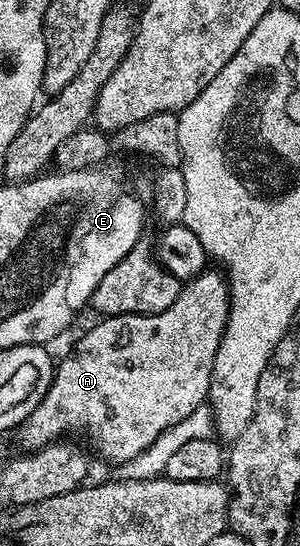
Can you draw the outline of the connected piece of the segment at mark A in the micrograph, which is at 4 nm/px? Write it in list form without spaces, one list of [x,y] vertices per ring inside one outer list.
[[[208,269],[201,272],[197,278],[186,280],[179,288],[177,301],[173,301],[173,305],[169,305],[169,309],[158,311],[155,315],[108,315],[100,318],[98,320],[100,323],[93,324],[76,341],[75,348],[63,360],[58,360],[55,375],[51,379],[51,384],[45,393],[45,397],[41,397],[37,409],[33,409],[33,413],[29,413],[27,420],[18,428],[19,443],[23,446],[23,449],[33,452],[39,447],[62,440],[64,437],[75,437],[71,435],[75,435],[80,431],[99,450],[101,458],[108,459],[109,462],[116,463],[116,465],[122,465],[147,449],[161,432],[167,430],[168,427],[177,425],[185,417],[189,417],[189,413],[193,413],[198,407],[204,406],[208,402],[207,394],[211,388],[211,374],[213,373],[213,361],[217,353],[217,345],[227,329],[227,314],[231,308],[227,280],[218,270],[216,271]]]

